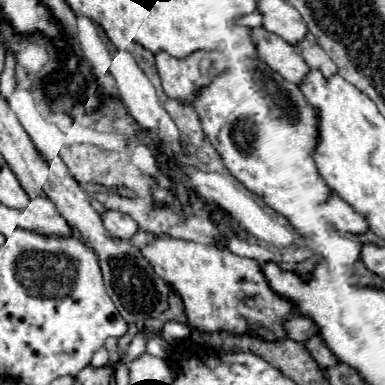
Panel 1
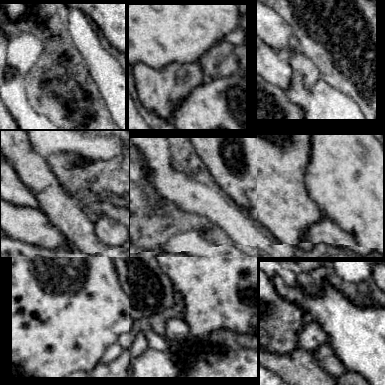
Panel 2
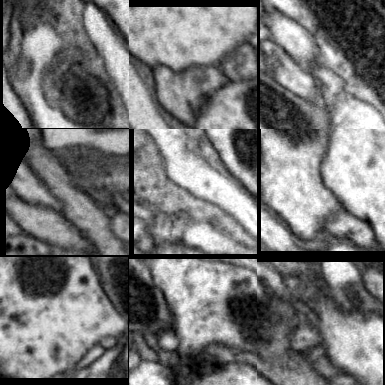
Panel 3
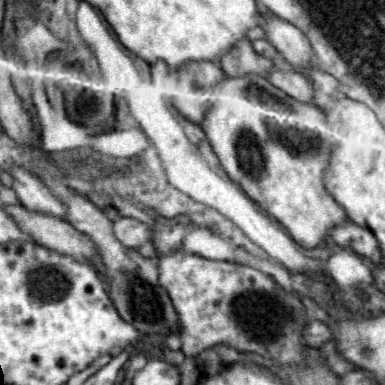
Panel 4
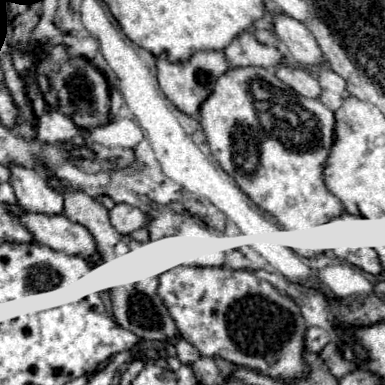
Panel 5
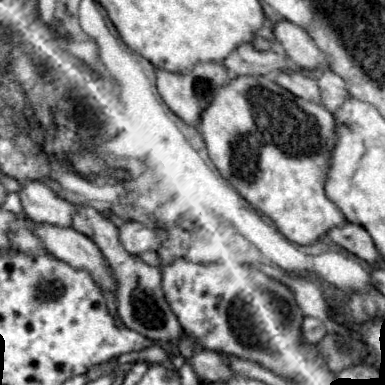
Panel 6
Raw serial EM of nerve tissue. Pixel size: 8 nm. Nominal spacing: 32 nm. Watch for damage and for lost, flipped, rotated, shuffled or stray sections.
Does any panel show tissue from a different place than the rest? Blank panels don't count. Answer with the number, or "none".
none

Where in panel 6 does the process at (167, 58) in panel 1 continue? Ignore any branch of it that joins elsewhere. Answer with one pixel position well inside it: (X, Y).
(188, 96)

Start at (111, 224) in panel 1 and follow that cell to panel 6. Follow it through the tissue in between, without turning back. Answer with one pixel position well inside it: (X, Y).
(137, 237)

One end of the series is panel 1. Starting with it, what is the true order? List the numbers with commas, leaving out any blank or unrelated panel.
1, 2, 3, 4, 5, 6

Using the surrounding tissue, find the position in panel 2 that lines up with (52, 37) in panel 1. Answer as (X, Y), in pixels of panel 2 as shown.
(43, 30)

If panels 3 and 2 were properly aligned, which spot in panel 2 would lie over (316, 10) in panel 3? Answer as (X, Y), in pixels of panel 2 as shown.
(296, 1)

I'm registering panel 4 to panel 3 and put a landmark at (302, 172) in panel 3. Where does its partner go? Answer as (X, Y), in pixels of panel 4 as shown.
(303, 179)

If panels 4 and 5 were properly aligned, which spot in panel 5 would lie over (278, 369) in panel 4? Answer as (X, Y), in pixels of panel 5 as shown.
(275, 378)

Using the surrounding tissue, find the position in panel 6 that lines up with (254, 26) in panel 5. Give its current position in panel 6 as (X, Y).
(252, 34)

